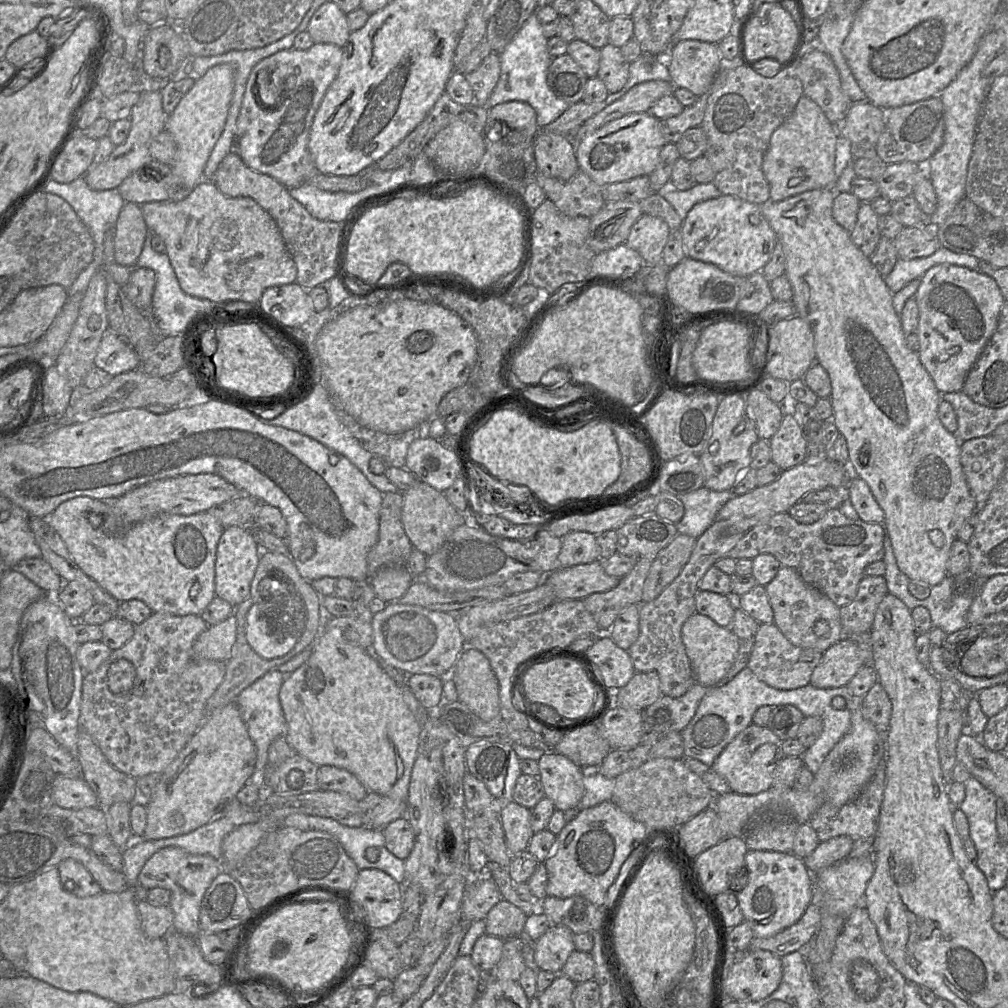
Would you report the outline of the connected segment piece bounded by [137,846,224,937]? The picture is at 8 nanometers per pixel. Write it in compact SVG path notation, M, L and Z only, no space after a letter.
M170 846L154 853L141 869L137 882L150 890L155 887L171 892L170 908L173 912L173 929L191 937L202 932L199 925L202 898L213 880L224 871L223 863L210 855L195 855Z

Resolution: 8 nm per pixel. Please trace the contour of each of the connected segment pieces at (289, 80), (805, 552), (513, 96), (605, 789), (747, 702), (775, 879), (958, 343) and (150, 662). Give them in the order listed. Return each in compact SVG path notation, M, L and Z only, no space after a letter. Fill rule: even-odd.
M314 43L307 50L281 50L260 60L251 70L237 120L235 149L251 169L269 175L288 189L299 187L319 173L308 150L310 128L325 92L336 78L342 61L342 49L334 44ZM280 79L284 103L272 111L274 104L262 100L260 88ZM259 84L257 102L253 85Z
M837 506L829 507L826 514L812 524L798 523L788 512L715 520L701 536L696 538L690 558L679 575L655 599L639 605L639 636L627 650L635 672L656 672L662 695L672 698L684 695L695 683L681 630L685 621L696 613L695 594L698 591L698 583L718 560L753 559L760 554L771 554L782 566L793 568L807 584L826 595L838 607L843 607L854 600L866 566L883 559L885 535L883 524L850 519L843 515Z
M534 12L499 54L500 76L485 107L491 109L497 104L514 100L526 102L536 111L538 127L543 128L554 122L571 106L558 98L547 84L547 71L553 58L548 52L547 42L548 39L544 37L542 27Z
M584 770L585 793L579 804L564 812L565 822L572 821L582 810L611 801L615 780L607 778L597 770Z
M745 667L726 684L711 688L702 698L696 713L681 731L684 746L683 757L699 760L711 767L723 749L752 724L752 717L759 707L793 705L805 717L816 716L823 721L820 736L802 755L804 766L815 774L828 753L850 729L851 710L849 708L834 709L831 706L831 700L835 696L843 697L847 702L847 707L862 699L854 697L847 686L820 689L809 684L793 690L775 689L759 680L748 667Z
M748 850L745 855L745 868L746 868L746 874L741 873L738 877L731 878L731 885L734 883L734 880L735 880L735 888L734 888L734 892L732 893L736 895L739 906L741 908L741 911L744 917L744 921L750 925L755 938L772 937L778 934L779 932L785 930L786 928L789 928L796 922L798 922L798 920L804 915L806 909L811 903L812 896L813 896L813 874L805 866L803 860L795 856L793 853Z
M939 264L928 269L921 277L921 283L914 298L919 311L916 328L919 340L918 358L939 393L960 391L969 370L997 327L1005 299L993 278L953 264Z
M152 612L146 620L135 625L134 634L128 642L121 648L113 650L95 671L85 673L80 706L80 725L92 737L107 760L116 769L135 779L150 774L161 775L206 720L207 701L222 683L226 673L225 661L195 659L193 657L192 646L198 636L207 628L208 624L199 615L174 616L167 613Z

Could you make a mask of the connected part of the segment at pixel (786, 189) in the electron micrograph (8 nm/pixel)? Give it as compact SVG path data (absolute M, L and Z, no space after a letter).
M802 95L794 110L773 131L764 153L762 171L769 184L770 199L781 201L804 191L834 188L835 149L838 131L820 106Z

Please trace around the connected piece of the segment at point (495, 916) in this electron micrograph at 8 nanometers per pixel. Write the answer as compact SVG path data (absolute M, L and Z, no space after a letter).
M500 900L485 918L485 933L503 940L521 936L527 915L507 900Z

